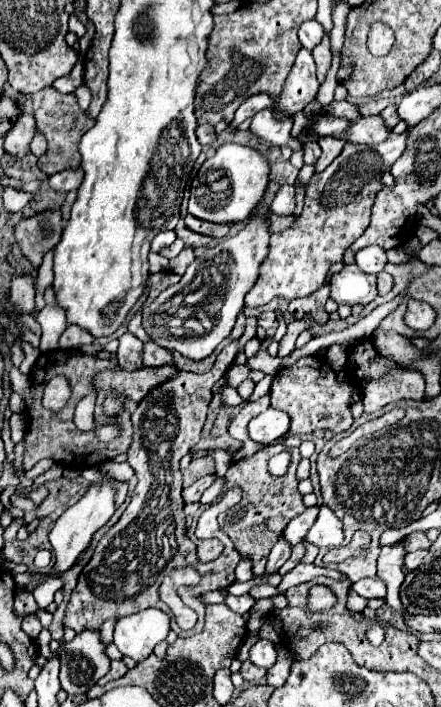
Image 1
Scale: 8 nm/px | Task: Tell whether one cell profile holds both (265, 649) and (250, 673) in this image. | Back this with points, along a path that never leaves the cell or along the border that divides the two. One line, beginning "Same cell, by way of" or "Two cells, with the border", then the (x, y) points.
Two cells, with the border (249, 659), (250, 662), (252, 662), (252, 664), (255, 664), (260, 668), (265, 668), (267, 671)

